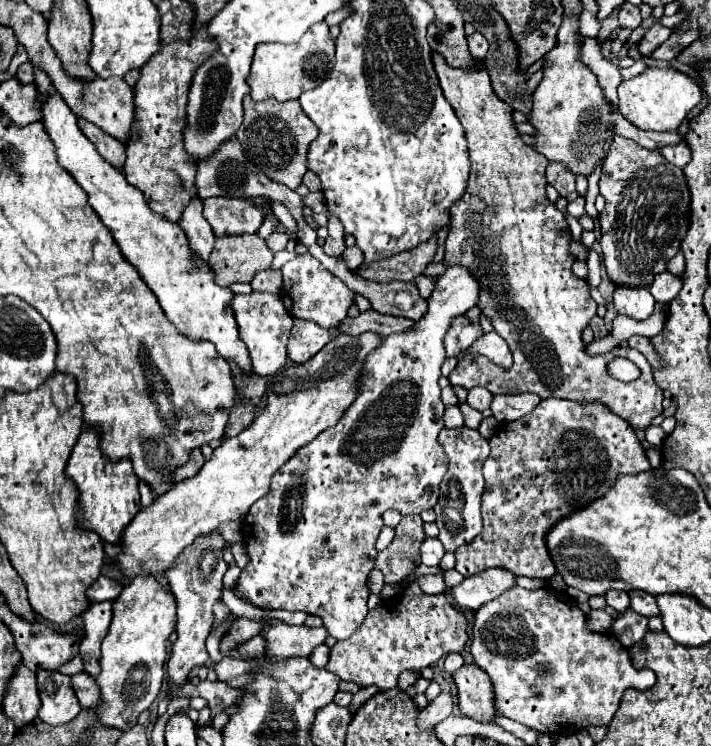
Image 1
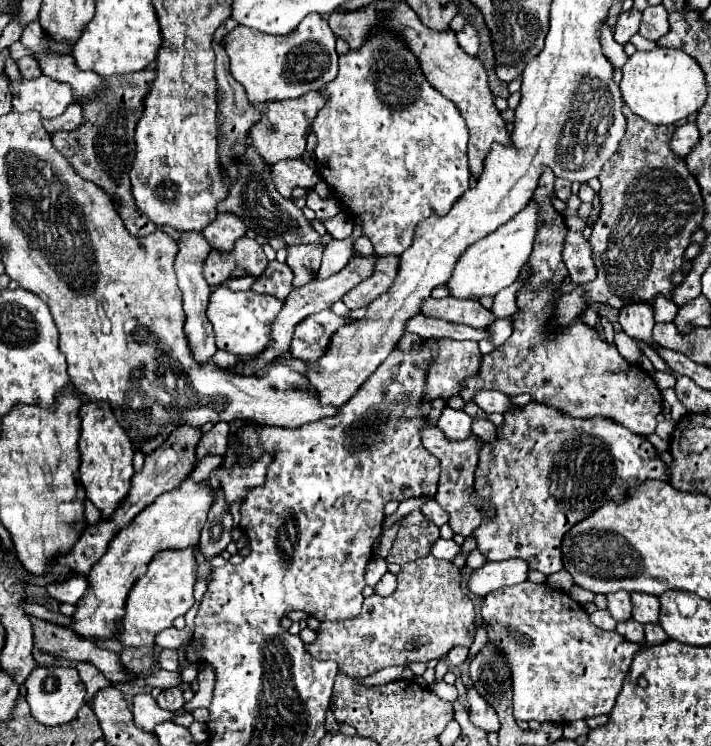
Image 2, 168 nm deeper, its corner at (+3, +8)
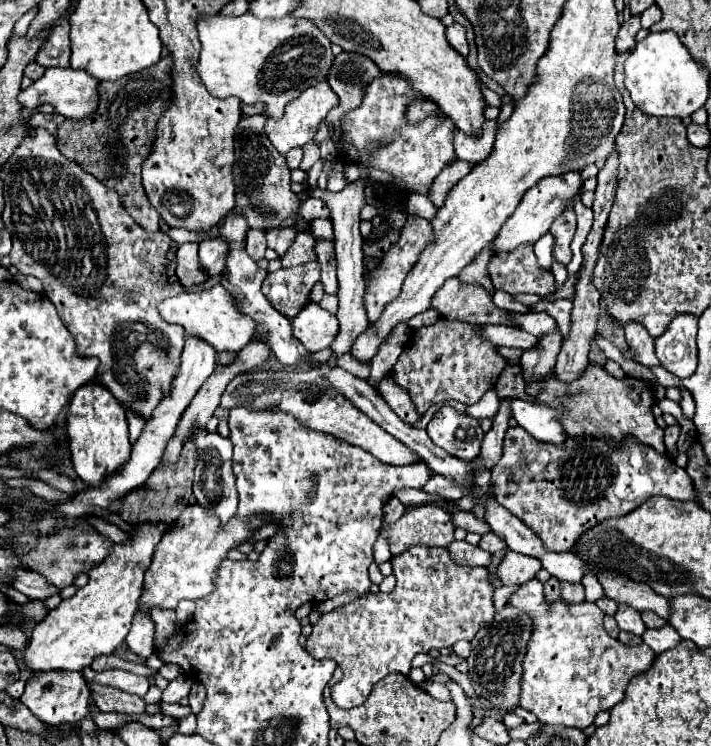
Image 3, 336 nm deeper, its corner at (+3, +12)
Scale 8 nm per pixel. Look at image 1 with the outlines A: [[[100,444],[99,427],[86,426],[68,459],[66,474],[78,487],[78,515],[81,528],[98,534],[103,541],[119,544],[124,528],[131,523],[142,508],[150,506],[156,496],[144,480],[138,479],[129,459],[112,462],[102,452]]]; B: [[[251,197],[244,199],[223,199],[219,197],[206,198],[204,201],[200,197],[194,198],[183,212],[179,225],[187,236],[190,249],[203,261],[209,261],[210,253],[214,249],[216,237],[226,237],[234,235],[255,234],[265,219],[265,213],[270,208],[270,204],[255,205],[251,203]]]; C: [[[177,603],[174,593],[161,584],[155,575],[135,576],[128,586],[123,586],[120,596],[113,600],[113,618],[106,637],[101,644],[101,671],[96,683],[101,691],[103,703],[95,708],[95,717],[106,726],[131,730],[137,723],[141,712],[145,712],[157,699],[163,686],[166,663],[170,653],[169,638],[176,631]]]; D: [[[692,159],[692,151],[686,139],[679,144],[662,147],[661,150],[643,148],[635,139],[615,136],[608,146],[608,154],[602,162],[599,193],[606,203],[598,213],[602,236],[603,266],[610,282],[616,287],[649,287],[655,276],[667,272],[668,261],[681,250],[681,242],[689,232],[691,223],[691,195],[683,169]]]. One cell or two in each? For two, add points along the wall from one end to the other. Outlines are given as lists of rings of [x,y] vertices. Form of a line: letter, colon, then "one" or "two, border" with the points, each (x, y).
A: two, border (139, 479), (137, 481), (137, 492), (139, 494), (139, 504), (142, 507)
B: two, border (203, 201), (203, 217), (216, 236)
C: one
D: two, border (659, 150), (663, 157), (683, 168)

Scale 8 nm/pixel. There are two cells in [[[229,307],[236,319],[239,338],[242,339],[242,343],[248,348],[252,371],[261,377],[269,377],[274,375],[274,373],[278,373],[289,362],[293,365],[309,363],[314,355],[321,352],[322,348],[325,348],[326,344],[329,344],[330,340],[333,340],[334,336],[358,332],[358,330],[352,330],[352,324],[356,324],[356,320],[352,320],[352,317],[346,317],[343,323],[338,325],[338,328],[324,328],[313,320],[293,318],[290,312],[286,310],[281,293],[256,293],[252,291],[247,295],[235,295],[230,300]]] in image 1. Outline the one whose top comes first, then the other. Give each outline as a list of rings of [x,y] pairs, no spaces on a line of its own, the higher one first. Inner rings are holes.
[[[251,292],[235,295],[229,307],[238,326],[239,338],[248,348],[254,374],[269,377],[285,368],[288,362],[287,342],[293,326],[293,316],[286,310],[281,293]]]
[[[346,317],[343,323],[338,325],[338,328],[324,328],[313,320],[293,318],[293,326],[287,342],[288,362],[293,365],[309,363],[314,355],[321,352],[322,348],[325,348],[330,340],[333,340],[334,336],[358,332],[358,330],[352,330],[352,324],[356,324],[356,320],[352,320],[352,317]]]

